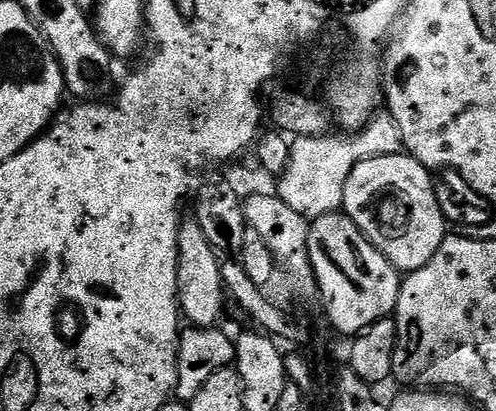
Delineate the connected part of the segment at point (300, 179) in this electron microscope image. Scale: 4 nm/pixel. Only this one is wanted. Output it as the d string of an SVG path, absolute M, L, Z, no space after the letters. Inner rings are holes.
M387 111L375 112L374 118L360 132L346 138L350 139L340 139L336 135L320 138L300 135L291 142L289 165L277 182L276 194L309 221L333 215L343 208L344 188L352 169L360 161L399 155L405 150L400 127Z

